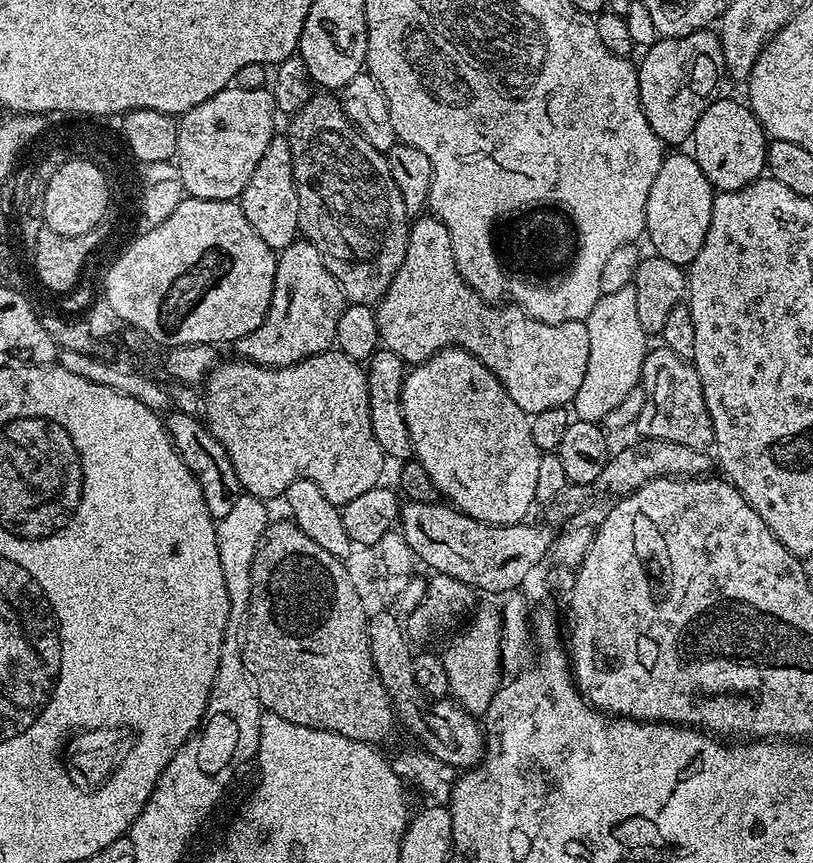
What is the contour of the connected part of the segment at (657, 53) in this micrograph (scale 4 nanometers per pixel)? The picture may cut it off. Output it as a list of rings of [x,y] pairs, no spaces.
[[[705,30],[675,37],[671,41],[672,48],[668,48],[669,41],[657,39],[655,45],[643,53],[644,57],[638,60],[638,90],[640,91],[640,105],[646,114],[646,122],[650,130],[665,146],[680,146],[683,142],[691,141],[692,131],[698,118],[710,106],[717,95],[716,87],[720,84],[720,72],[725,71],[724,55],[720,45],[719,35],[715,31]]]

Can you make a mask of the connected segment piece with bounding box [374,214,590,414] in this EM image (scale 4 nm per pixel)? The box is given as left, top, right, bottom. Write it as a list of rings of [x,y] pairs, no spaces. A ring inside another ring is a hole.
[[[431,214],[417,215],[411,221],[406,256],[402,258],[402,264],[398,266],[374,311],[380,344],[398,354],[405,365],[421,364],[443,348],[461,348],[482,361],[492,371],[494,378],[502,382],[506,394],[510,394],[516,405],[529,414],[571,405],[578,394],[578,386],[582,386],[582,378],[586,378],[586,362],[590,362],[590,330],[587,323],[575,320],[547,324],[538,322],[538,318],[530,318],[530,314],[515,304],[497,306],[483,300],[462,278],[454,262],[454,250],[450,246],[450,234],[446,226]]]

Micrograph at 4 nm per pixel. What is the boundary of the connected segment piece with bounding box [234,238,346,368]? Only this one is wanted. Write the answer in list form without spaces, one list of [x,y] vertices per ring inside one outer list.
[[[297,238],[290,246],[279,249],[274,274],[274,290],[264,324],[241,340],[235,341],[239,355],[267,368],[297,364],[319,352],[329,351],[336,343],[338,318],[346,301],[334,274],[326,270],[322,254],[309,240]]]

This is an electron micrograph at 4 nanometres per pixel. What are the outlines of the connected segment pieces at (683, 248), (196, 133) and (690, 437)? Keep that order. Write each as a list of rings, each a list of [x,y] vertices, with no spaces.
[[[684,150],[669,151],[662,166],[658,166],[658,174],[654,174],[654,186],[650,186],[650,198],[646,198],[644,231],[655,255],[666,258],[666,262],[687,266],[702,250],[706,230],[710,228],[714,189],[695,156],[680,151]]]
[[[229,86],[183,113],[176,130],[174,162],[180,168],[185,193],[194,200],[239,198],[277,131],[276,118],[275,98],[267,87],[242,90]]]
[[[652,346],[644,359],[640,384],[644,391],[644,405],[634,425],[641,437],[650,440],[678,442],[701,450],[712,444],[712,423],[706,410],[706,398],[702,394],[702,382],[695,364],[683,360],[674,350]]]

